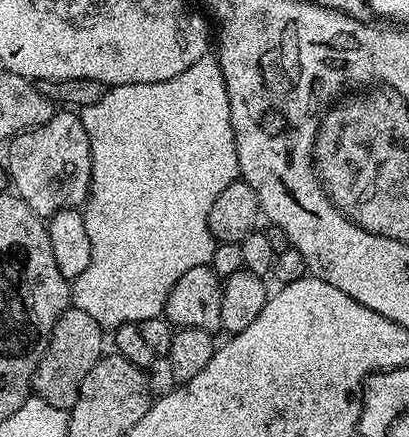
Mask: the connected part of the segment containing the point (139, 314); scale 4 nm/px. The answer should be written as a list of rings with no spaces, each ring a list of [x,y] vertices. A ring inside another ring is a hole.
[[[207,53],[192,65],[192,69],[184,69],[176,77],[159,83],[133,83],[111,87],[96,101],[96,105],[81,108],[84,133],[88,133],[88,145],[92,149],[92,181],[90,182],[90,198],[84,204],[82,216],[84,229],[88,229],[88,242],[92,245],[92,261],[88,261],[88,269],[80,273],[70,284],[70,301],[76,309],[84,309],[88,317],[93,317],[102,326],[103,332],[113,332],[115,327],[126,323],[141,325],[150,318],[159,317],[165,312],[168,293],[172,293],[172,285],[188,273],[188,269],[205,267],[212,261],[212,253],[216,246],[214,234],[208,225],[208,213],[212,213],[212,205],[216,197],[228,189],[239,178],[238,158],[236,157],[236,141],[232,129],[232,117],[228,105],[228,89],[224,85],[224,73],[220,69],[217,58]]]

